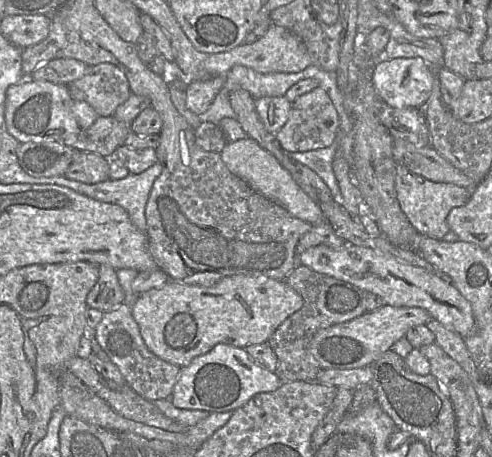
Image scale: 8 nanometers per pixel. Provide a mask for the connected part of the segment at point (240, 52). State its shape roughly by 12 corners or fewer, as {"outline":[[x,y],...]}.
{"outline":[[271,24],[253,43],[211,54],[207,77],[235,65],[260,73],[299,72],[312,64],[304,42]]}

